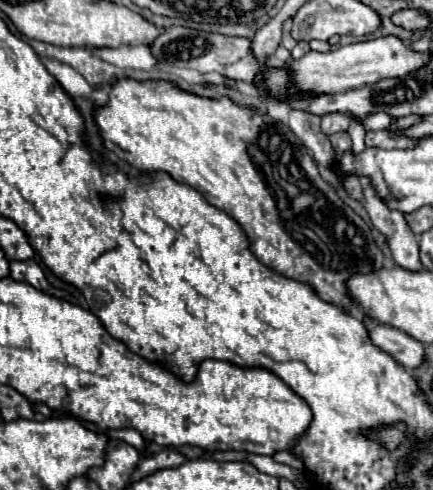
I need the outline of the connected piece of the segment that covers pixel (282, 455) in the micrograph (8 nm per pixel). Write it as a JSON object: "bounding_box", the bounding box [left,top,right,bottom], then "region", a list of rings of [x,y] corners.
{"bounding_box":[272,451,302,469],"region":[[[276,451],[276,453],[272,455],[272,459],[278,461],[278,463],[286,463],[286,465],[290,465],[290,467],[294,467],[294,469],[302,469],[302,461],[298,461],[296,457],[292,457],[288,451]]]}

